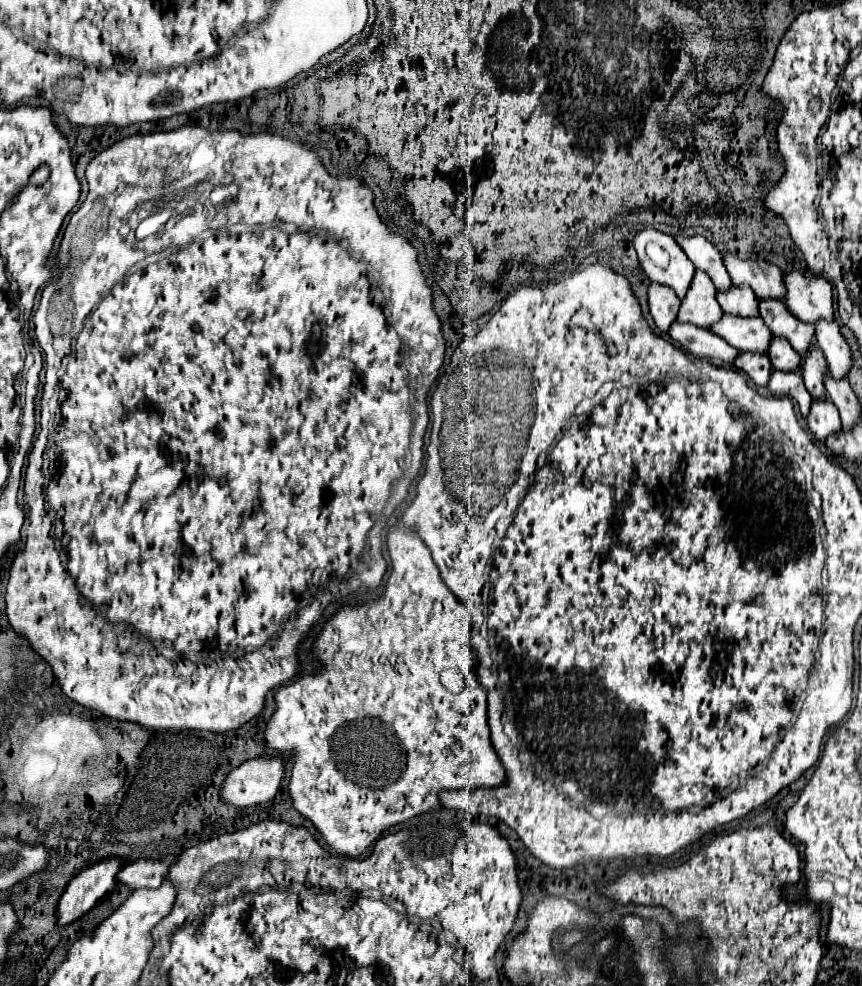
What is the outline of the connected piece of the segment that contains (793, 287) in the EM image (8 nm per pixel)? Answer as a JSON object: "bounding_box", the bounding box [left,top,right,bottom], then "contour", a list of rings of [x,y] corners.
{"bounding_box":[784,271,834,323],"contour":[[[798,271],[784,275],[788,295],[786,307],[804,323],[834,321],[832,283],[824,277],[806,277]]]}

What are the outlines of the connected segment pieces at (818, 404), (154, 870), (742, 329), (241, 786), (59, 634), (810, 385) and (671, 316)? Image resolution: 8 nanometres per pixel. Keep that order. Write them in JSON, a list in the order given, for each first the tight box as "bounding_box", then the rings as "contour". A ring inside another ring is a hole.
[{"bounding_box":[806,401,842,441],"contour":[[[814,401],[806,421],[818,441],[826,441],[826,437],[838,435],[842,431],[838,409],[834,409],[832,401]]]},{"bounding_box":[118,857,178,889],"contour":[[[162,857],[162,861],[132,861],[118,873],[118,883],[130,889],[142,889],[142,887],[160,887],[162,879],[166,877],[170,865],[178,857]]]},{"bounding_box":[710,315,772,353],"contour":[[[724,315],[718,323],[710,327],[710,331],[720,335],[738,351],[750,353],[766,353],[766,345],[770,345],[772,341],[772,333],[770,329],[766,329],[766,323],[760,317],[742,319],[734,315]]]},{"bounding_box":[222,755,286,807],"contour":[[[260,755],[236,767],[222,785],[222,799],[236,807],[250,807],[274,799],[286,767],[282,757]]]},{"bounding_box":[6,127,444,731],"contour":[[[180,127],[174,131],[132,135],[98,153],[86,169],[86,179],[90,187],[88,197],[70,217],[56,253],[56,279],[42,291],[34,315],[34,333],[46,355],[46,383],[42,395],[42,429],[34,441],[28,465],[46,465],[46,487],[32,481],[36,469],[28,469],[30,477],[26,477],[24,499],[30,509],[30,525],[26,545],[10,567],[6,615],[12,629],[26,637],[32,649],[50,663],[60,689],[74,703],[114,719],[138,723],[146,729],[232,731],[264,709],[264,699],[270,689],[288,683],[300,671],[298,649],[302,639],[330,603],[346,597],[344,587],[348,587],[348,595],[356,595],[360,591],[376,591],[382,583],[388,564],[382,555],[383,542],[376,519],[380,519],[388,499],[390,505],[386,509],[406,499],[408,487],[420,471],[424,433],[428,427],[426,395],[444,363],[444,337],[432,305],[432,287],[418,263],[418,249],[406,237],[386,227],[374,207],[372,189],[360,177],[330,175],[316,151],[276,133]],[[408,449],[412,451],[412,459],[404,469]],[[46,503],[54,509],[54,529],[58,529],[60,541],[50,535]],[[78,589],[88,601],[78,597]],[[124,625],[130,625],[138,633],[122,631]],[[290,633],[292,637],[284,639]],[[274,639],[278,645],[268,645]]]},{"bounding_box":[802,347,828,397],"contour":[[[814,347],[808,355],[802,359],[802,377],[806,383],[806,389],[812,397],[826,397],[826,387],[822,381],[828,377],[826,373],[826,359],[818,347]]]},{"bounding_box":[648,285,680,331],"contour":[[[652,285],[648,289],[648,305],[650,305],[650,315],[660,331],[668,331],[670,325],[678,317],[678,305],[680,299],[678,295],[666,287],[666,285]]]}]

